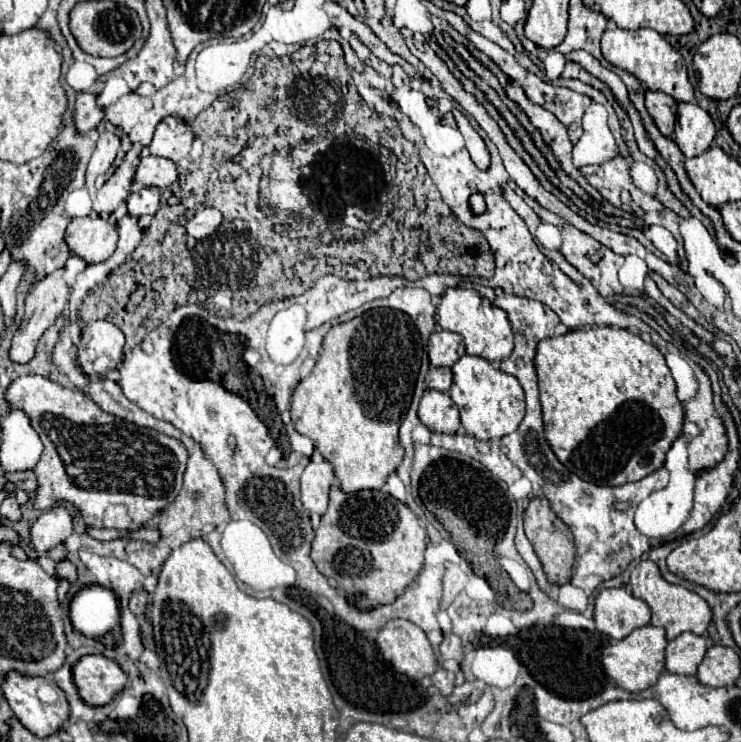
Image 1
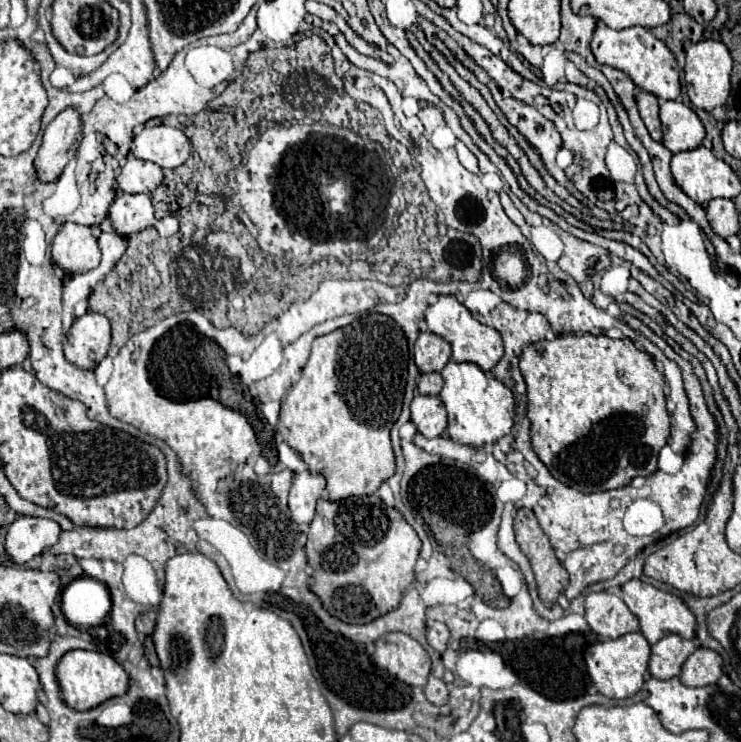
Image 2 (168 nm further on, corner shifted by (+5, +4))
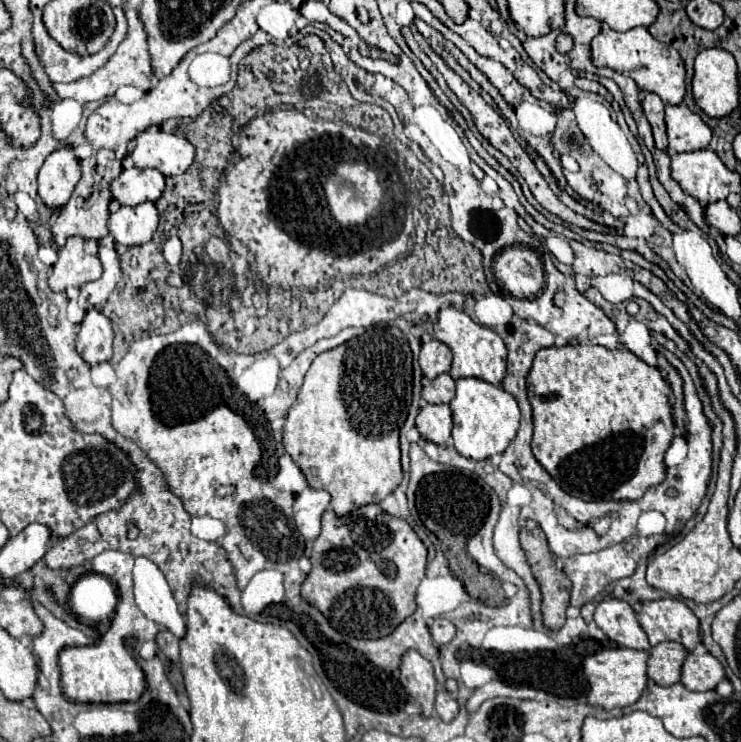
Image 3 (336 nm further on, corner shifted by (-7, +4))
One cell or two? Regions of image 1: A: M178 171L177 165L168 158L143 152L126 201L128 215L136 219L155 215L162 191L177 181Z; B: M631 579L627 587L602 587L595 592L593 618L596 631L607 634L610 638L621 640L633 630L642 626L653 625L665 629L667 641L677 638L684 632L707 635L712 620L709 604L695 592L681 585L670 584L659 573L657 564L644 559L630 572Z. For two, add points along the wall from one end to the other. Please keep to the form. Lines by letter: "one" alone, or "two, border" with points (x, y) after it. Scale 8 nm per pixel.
A: two, border (132, 183), (136, 182), (145, 187), (155, 186), (162, 190)
B: two, border (627, 587), (631, 593), (640, 598), (649, 608), (650, 624)

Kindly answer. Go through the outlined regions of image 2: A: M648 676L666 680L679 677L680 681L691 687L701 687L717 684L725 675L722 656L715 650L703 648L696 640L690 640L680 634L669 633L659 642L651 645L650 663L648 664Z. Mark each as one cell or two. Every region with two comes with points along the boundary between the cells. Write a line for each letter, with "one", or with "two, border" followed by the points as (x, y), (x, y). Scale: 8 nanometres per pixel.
A: two, border (698, 645), (683, 662), (678, 674), (679, 676)

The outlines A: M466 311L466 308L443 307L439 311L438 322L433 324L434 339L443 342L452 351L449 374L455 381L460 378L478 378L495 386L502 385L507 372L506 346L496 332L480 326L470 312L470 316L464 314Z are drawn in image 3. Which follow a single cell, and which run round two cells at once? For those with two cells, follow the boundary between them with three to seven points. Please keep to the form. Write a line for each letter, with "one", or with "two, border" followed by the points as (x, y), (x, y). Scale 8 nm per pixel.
A: one

